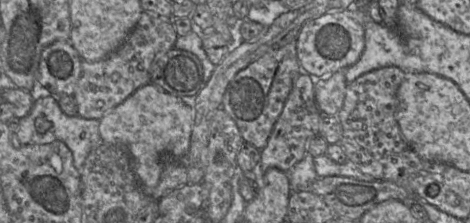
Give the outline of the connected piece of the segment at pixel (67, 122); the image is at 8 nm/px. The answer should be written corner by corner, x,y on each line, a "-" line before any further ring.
49,96
35,100
30,113
19,119
16,136
19,146
43,145
53,141
63,142
71,151
73,164
80,172
88,155
103,143
99,134
99,121
67,116
61,110
56,98

